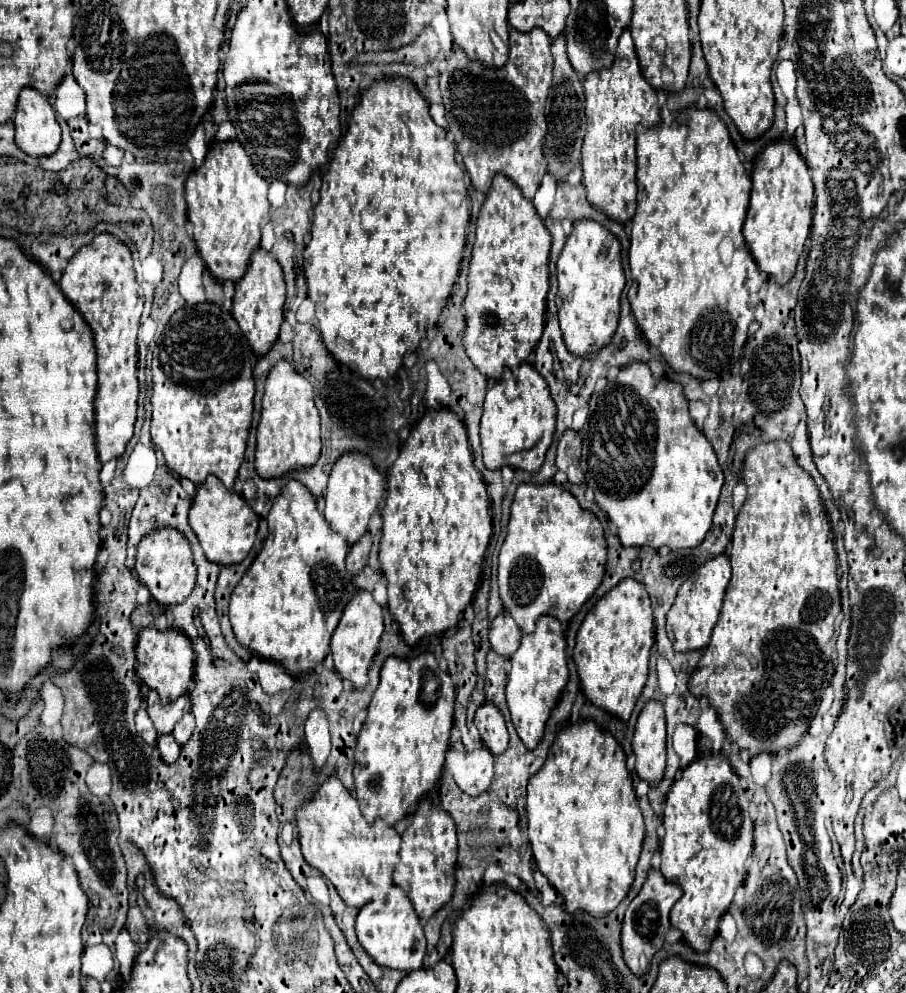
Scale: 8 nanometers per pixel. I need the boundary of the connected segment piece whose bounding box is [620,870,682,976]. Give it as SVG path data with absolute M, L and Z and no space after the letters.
M650 870L640 894L630 902L620 934L620 946L624 950L624 960L636 976L644 976L650 970L654 954L662 948L664 936L670 930L670 908L682 896L680 886L668 882L660 870Z

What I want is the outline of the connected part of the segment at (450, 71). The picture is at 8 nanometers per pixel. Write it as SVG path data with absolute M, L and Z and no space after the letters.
M544 30L516 32L510 40L510 60L504 68L484 68L480 62L468 60L460 48L454 48L440 76L440 90L446 106L448 132L452 134L472 186L486 194L496 174L504 174L532 200L542 176L546 160L542 144L546 136L544 106L552 84L550 38Z

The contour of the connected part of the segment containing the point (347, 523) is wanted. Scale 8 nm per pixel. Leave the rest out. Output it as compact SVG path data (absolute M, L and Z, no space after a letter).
M346 454L334 464L330 472L328 490L324 494L326 522L330 524L332 530L344 534L352 546L368 532L368 522L380 510L384 496L386 496L386 478L374 468L372 460L362 454Z

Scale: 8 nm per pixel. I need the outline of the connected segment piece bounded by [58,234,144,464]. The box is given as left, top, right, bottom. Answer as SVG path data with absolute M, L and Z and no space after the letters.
M100 234L90 244L80 248L68 262L60 282L64 296L82 314L94 334L98 354L98 394L96 394L96 444L100 462L120 458L134 434L138 412L138 326L144 298L138 294L138 284L132 268L132 256L112 234Z

